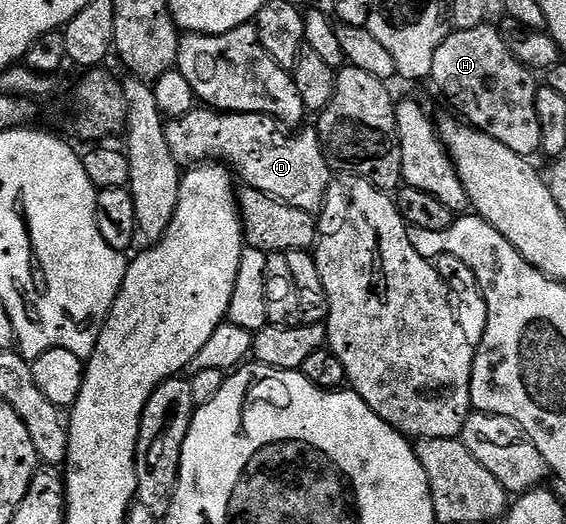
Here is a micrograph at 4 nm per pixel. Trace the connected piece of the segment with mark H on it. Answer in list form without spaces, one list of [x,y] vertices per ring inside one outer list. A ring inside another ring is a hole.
[[[484,23],[472,29],[455,29],[454,31],[448,32],[447,37],[441,43],[441,47],[437,47],[437,55],[433,55],[433,71],[431,72],[430,80],[432,82],[435,81],[436,87],[447,96],[448,103],[460,113],[458,116],[466,124],[470,125],[472,129],[479,129],[485,135],[497,139],[497,143],[505,143],[505,147],[509,147],[509,151],[517,151],[517,155],[531,159],[534,158],[533,155],[535,152],[538,154],[542,150],[541,119],[538,118],[537,111],[537,93],[541,85],[539,81],[535,82],[535,77],[536,74],[524,67],[515,58],[513,51],[509,51],[509,47],[505,43],[505,39],[499,34],[498,28],[494,24]]]

